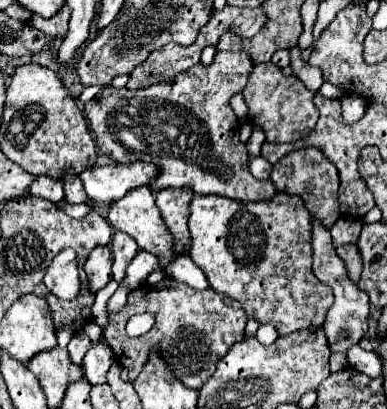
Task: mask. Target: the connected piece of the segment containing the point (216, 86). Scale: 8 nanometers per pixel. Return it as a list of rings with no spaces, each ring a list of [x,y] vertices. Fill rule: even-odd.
[[[216,53],[212,65],[198,63],[192,69],[188,69],[184,73],[178,73],[172,81],[168,81],[168,79],[166,81],[158,81],[158,83],[152,83],[152,85],[148,85],[144,89],[136,89],[136,91],[126,89],[126,87],[106,87],[92,101],[88,101],[84,105],[84,117],[86,117],[88,125],[90,125],[90,131],[94,133],[96,141],[98,141],[100,153],[108,155],[110,159],[114,159],[116,163],[122,163],[122,165],[130,165],[132,161],[148,161],[148,163],[156,165],[156,169],[160,169],[160,173],[150,181],[150,189],[152,191],[160,191],[160,189],[166,189],[166,187],[190,187],[198,195],[222,195],[222,197],[230,197],[230,199],[236,199],[236,201],[262,201],[262,199],[272,197],[276,193],[276,187],[274,187],[272,181],[254,179],[252,173],[248,171],[246,145],[244,143],[240,145],[240,139],[238,139],[238,127],[240,127],[240,123],[238,123],[238,117],[234,115],[230,103],[228,103],[228,99],[234,93],[238,93],[238,91],[244,89],[246,79],[248,79],[248,73],[252,71],[252,67],[254,67],[254,63],[252,63],[252,59],[246,53]]]

